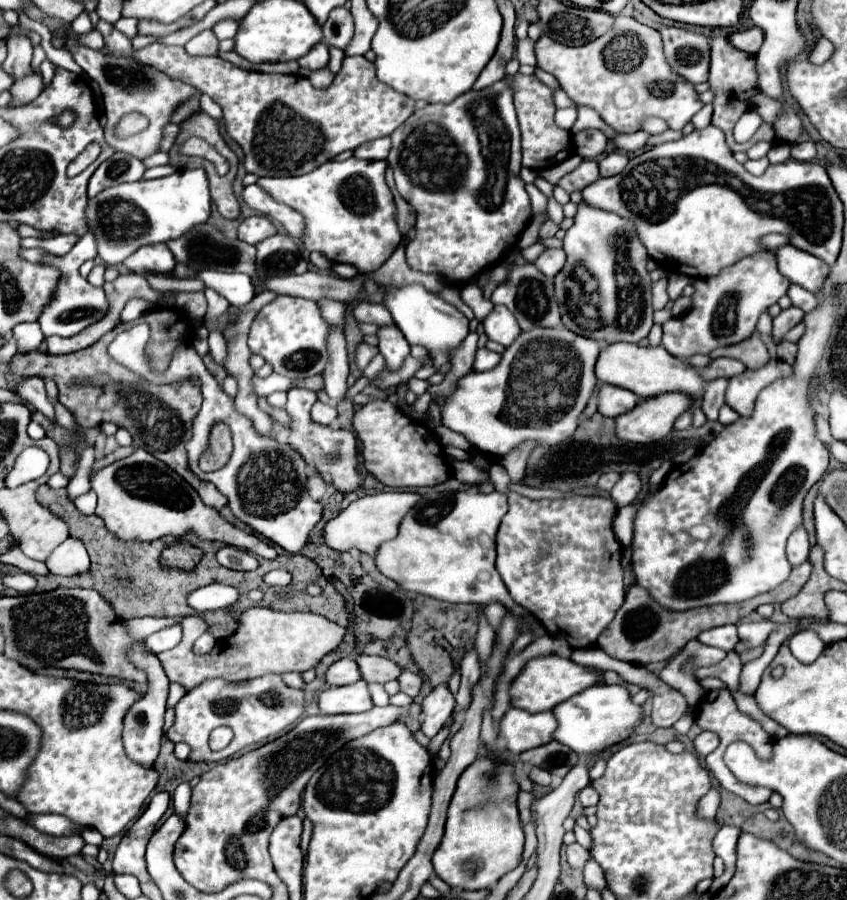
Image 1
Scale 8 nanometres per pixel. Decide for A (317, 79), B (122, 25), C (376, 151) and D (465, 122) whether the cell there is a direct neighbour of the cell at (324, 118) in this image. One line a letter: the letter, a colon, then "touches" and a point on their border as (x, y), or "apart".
A: touches (319, 88)
B: touches (121, 32)
C: touches (370, 140)
D: touches (402, 123)

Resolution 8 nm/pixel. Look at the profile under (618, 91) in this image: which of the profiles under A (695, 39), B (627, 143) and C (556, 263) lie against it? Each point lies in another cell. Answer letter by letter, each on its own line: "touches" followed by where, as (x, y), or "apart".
A: touches (668, 63)
B: touches (628, 133)
C: apart

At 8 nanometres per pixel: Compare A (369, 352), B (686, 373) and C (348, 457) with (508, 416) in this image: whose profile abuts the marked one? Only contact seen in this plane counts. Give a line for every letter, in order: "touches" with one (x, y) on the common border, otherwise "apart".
A: apart
B: touches (596, 363)
C: apart

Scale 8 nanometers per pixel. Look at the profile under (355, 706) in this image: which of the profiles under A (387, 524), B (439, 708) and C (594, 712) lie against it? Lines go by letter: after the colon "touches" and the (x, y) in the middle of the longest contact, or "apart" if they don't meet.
A: apart
B: apart
C: apart

